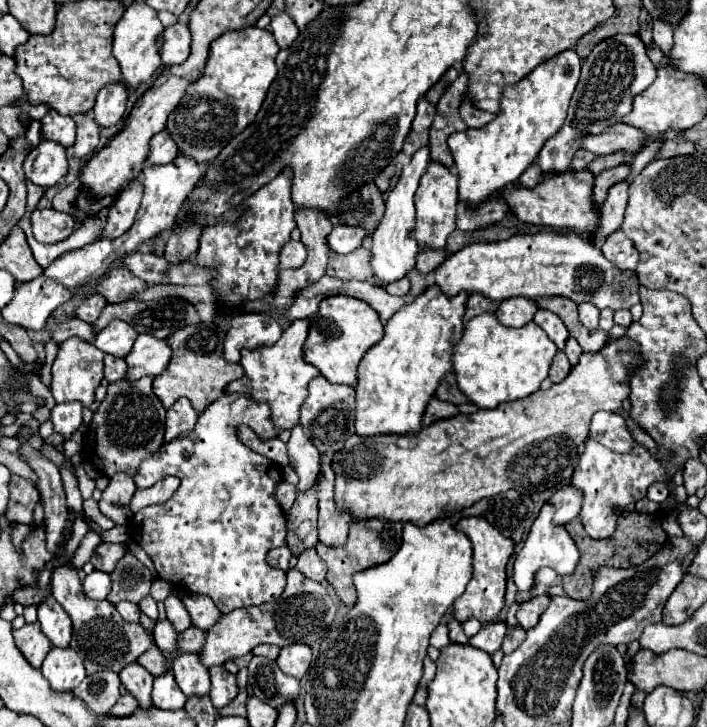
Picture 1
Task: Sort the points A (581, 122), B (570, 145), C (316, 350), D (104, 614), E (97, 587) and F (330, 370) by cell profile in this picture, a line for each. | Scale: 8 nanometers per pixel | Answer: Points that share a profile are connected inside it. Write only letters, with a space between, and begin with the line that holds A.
A B
C F
D
E

